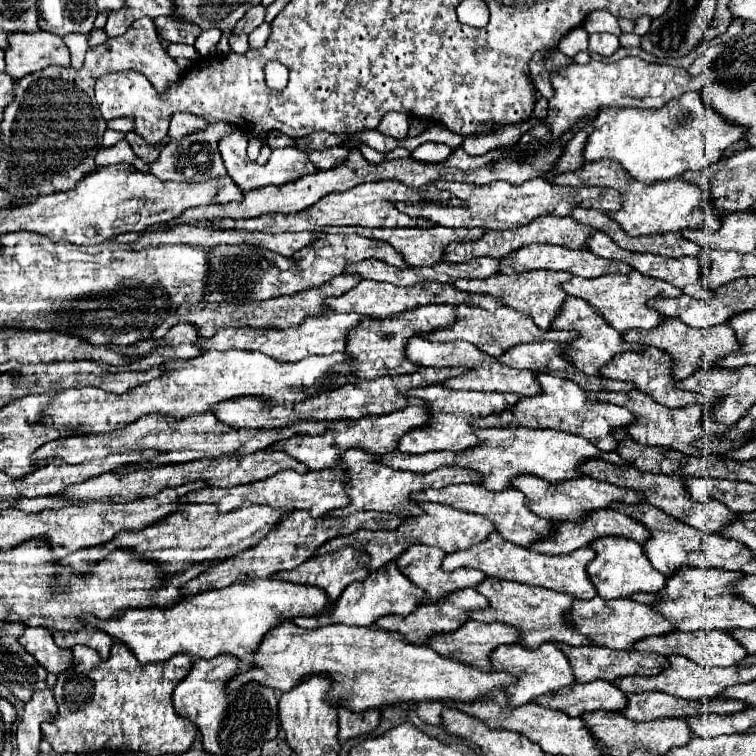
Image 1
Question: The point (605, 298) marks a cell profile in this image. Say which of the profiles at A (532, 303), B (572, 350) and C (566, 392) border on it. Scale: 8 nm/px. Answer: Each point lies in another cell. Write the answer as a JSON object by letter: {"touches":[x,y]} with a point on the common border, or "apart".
{"A":{"touches":[562,288]},"B":{"touches":[596,311]},"C":"apart"}

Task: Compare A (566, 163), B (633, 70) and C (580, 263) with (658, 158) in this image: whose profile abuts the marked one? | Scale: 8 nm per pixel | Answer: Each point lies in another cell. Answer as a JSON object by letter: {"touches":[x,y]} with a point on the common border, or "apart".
{"A":{"touches":[584,145]},"B":{"touches":[640,108]},"C":"apart"}

